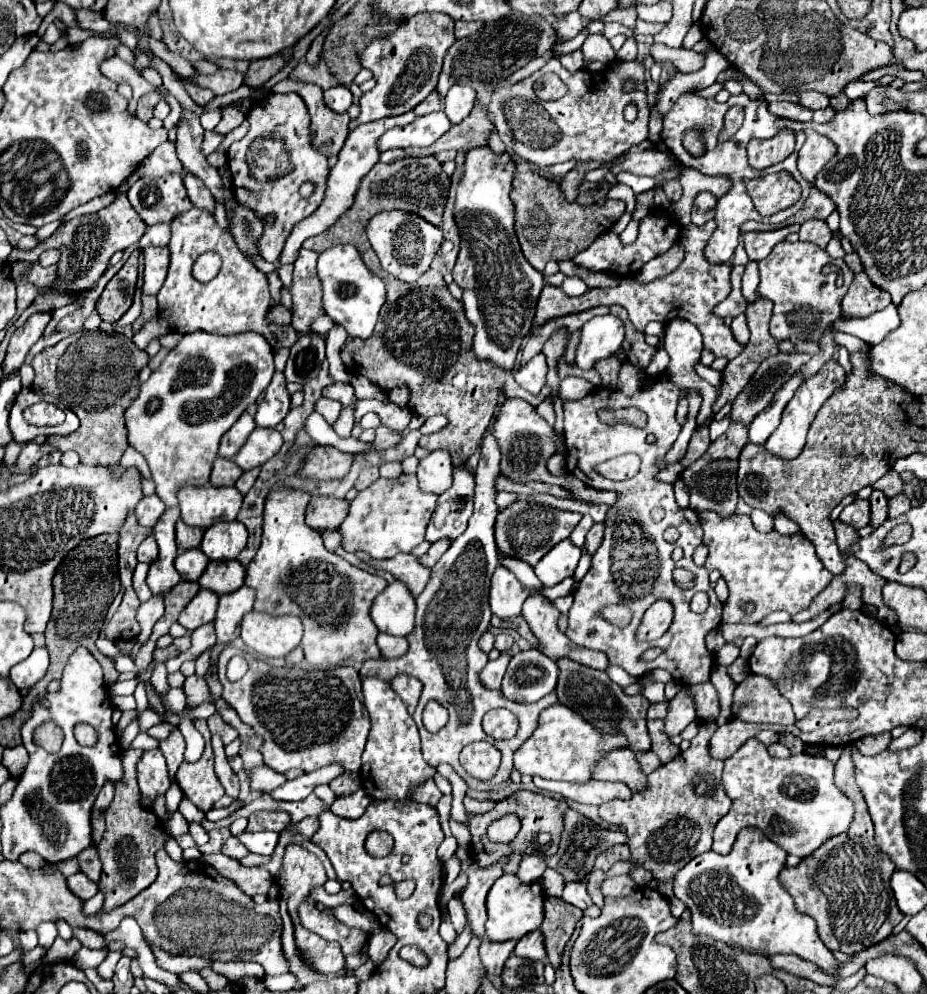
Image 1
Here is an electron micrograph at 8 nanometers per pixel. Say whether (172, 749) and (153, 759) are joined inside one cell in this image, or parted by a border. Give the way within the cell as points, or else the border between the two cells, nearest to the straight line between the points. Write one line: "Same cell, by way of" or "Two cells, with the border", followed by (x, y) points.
Two cells, with the border (159, 748), (163, 752), (165, 759), (167, 759), (168, 776), (172, 782)

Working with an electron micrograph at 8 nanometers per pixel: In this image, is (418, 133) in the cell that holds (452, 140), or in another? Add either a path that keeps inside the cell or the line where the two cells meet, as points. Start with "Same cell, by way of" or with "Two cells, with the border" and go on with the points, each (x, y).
Two cells, with the border (382, 152), (394, 148), (429, 147), (432, 144), (435, 144), (442, 136), (444, 136), (446, 132), (449, 132), (449, 129), (451, 129), (452, 124)

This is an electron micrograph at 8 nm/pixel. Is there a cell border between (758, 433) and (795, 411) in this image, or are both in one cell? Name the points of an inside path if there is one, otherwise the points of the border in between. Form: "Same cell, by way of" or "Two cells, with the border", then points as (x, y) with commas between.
Two cells, with the border (764, 446), (766, 440), (781, 422), (782, 412), (785, 410), (786, 404), (793, 398), (795, 391), (797, 391), (804, 380)

